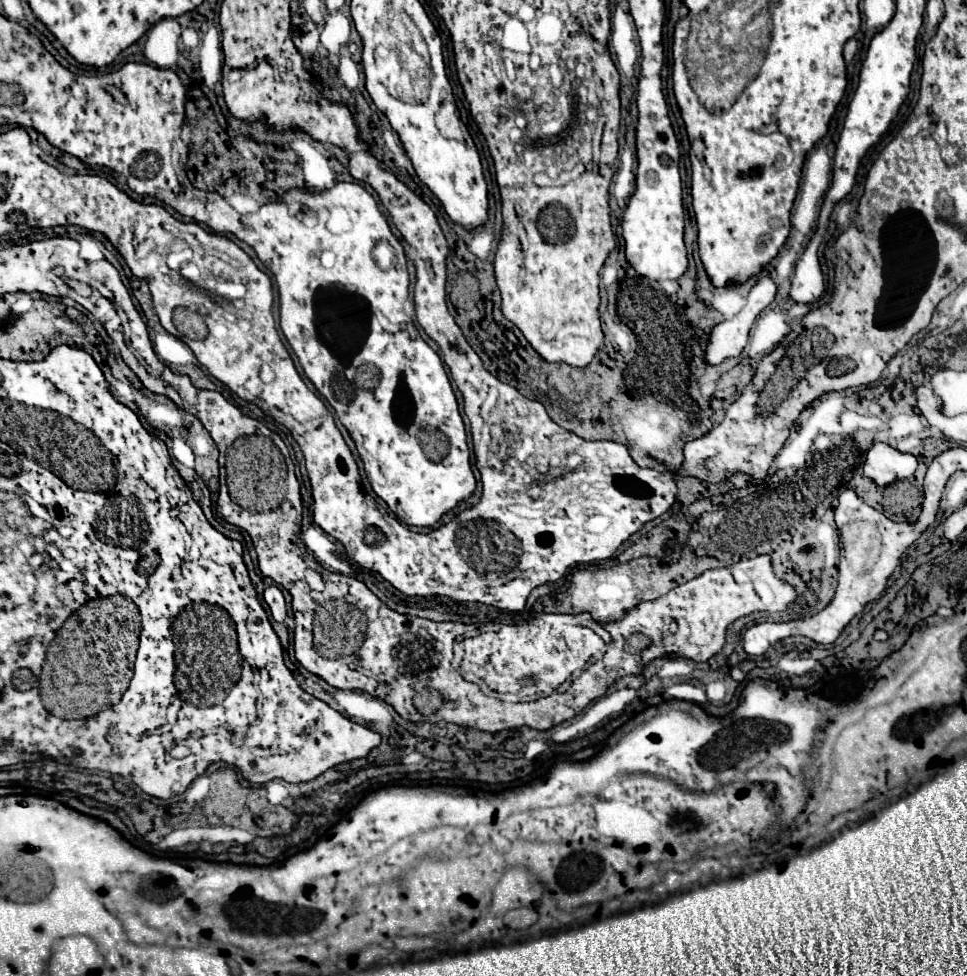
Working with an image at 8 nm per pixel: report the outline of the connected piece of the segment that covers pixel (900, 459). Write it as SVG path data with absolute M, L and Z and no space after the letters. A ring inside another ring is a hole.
M875 443L865 459L863 471L877 485L893 483L895 479L909 479L917 469L917 459L911 453L901 453L887 443Z

